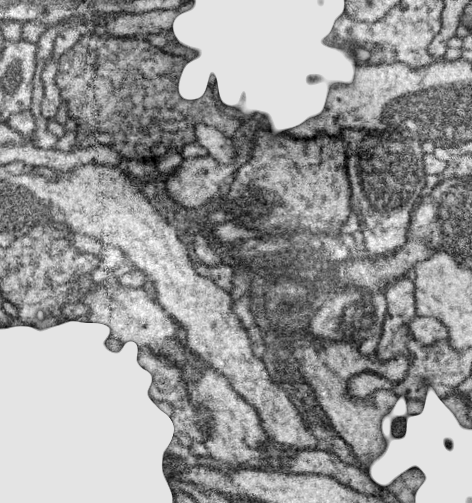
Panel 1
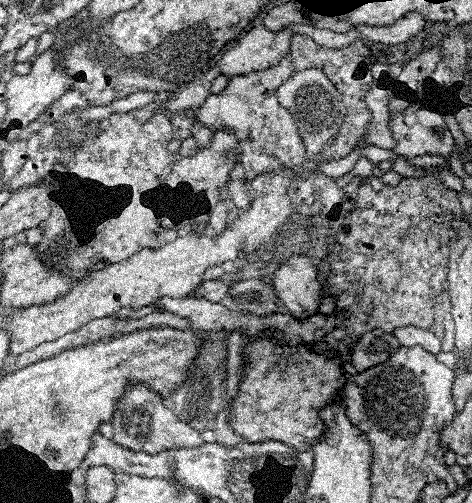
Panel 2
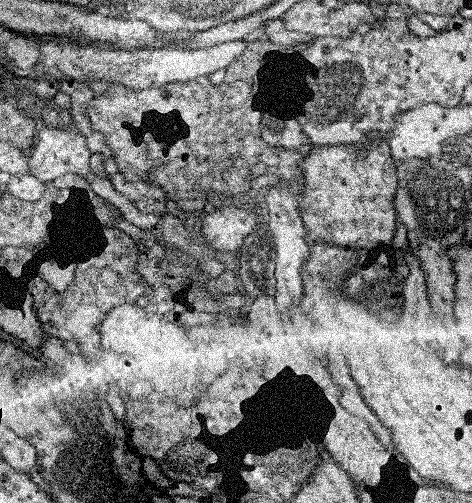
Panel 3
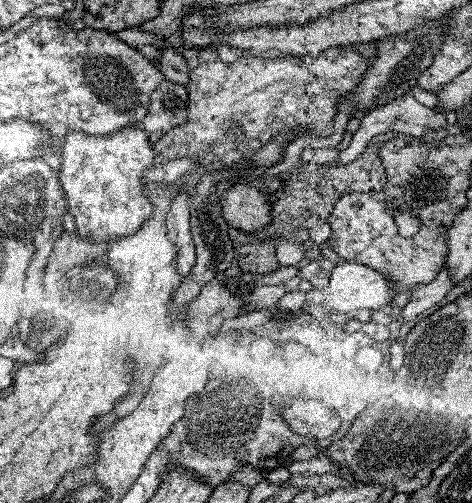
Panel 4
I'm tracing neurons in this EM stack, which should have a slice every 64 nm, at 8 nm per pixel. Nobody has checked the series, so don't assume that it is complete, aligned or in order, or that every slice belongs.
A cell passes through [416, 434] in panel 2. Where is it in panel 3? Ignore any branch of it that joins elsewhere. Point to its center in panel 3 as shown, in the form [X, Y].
[340, 89]

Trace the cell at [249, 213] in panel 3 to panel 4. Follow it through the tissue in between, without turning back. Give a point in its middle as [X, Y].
[243, 208]

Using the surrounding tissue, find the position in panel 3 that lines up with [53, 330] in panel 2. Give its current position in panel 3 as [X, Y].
[365, 442]

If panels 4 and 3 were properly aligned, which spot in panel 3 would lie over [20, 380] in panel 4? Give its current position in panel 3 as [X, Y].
[470, 373]

